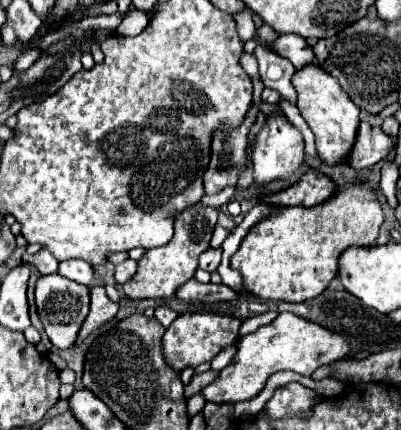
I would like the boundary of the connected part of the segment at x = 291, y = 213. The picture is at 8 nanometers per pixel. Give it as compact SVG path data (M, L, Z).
M346 184L338 188L338 192L312 208L292 206L278 208L274 214L262 218L258 224L250 228L246 238L242 240L238 252L232 256L232 268L242 272L244 286L252 292L252 296L262 300L284 300L284 302L304 302L314 296L320 296L336 276L336 260L340 252L348 246L372 246L378 238L380 226L384 222L384 212L376 196L376 188L370 184Z

